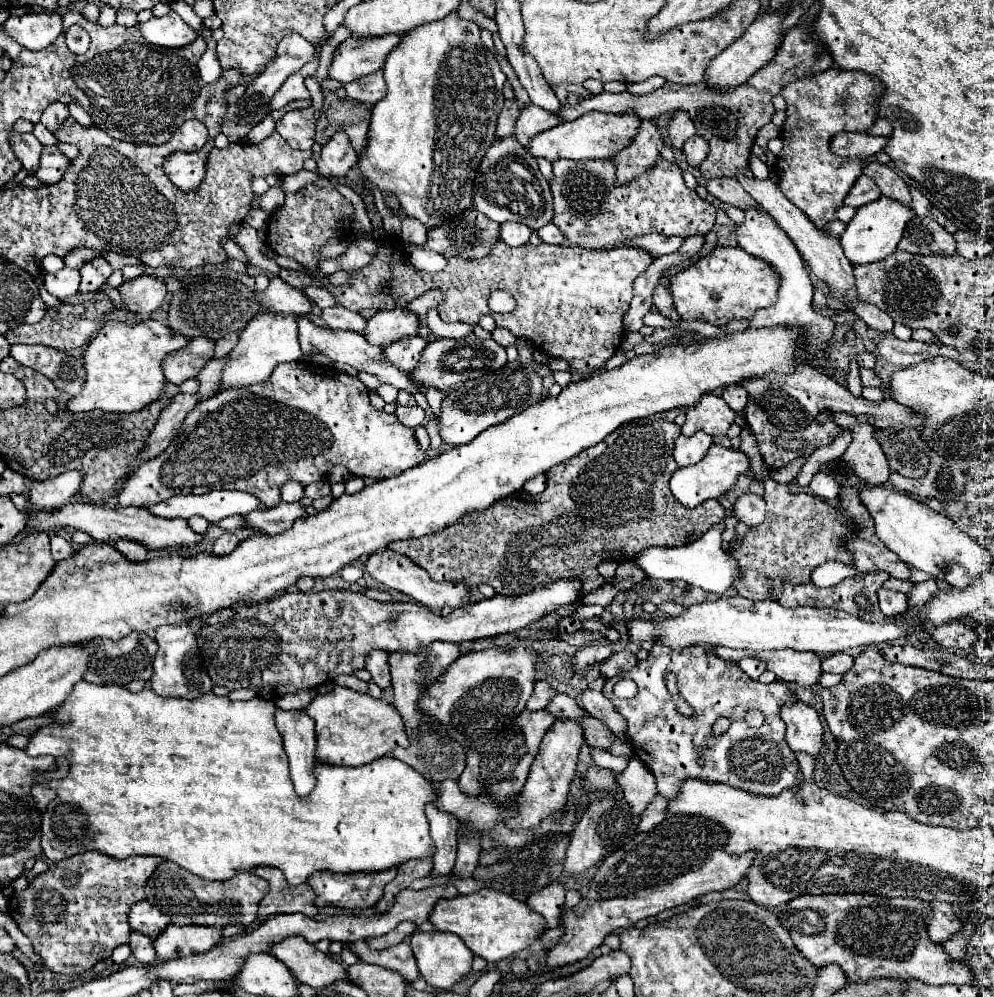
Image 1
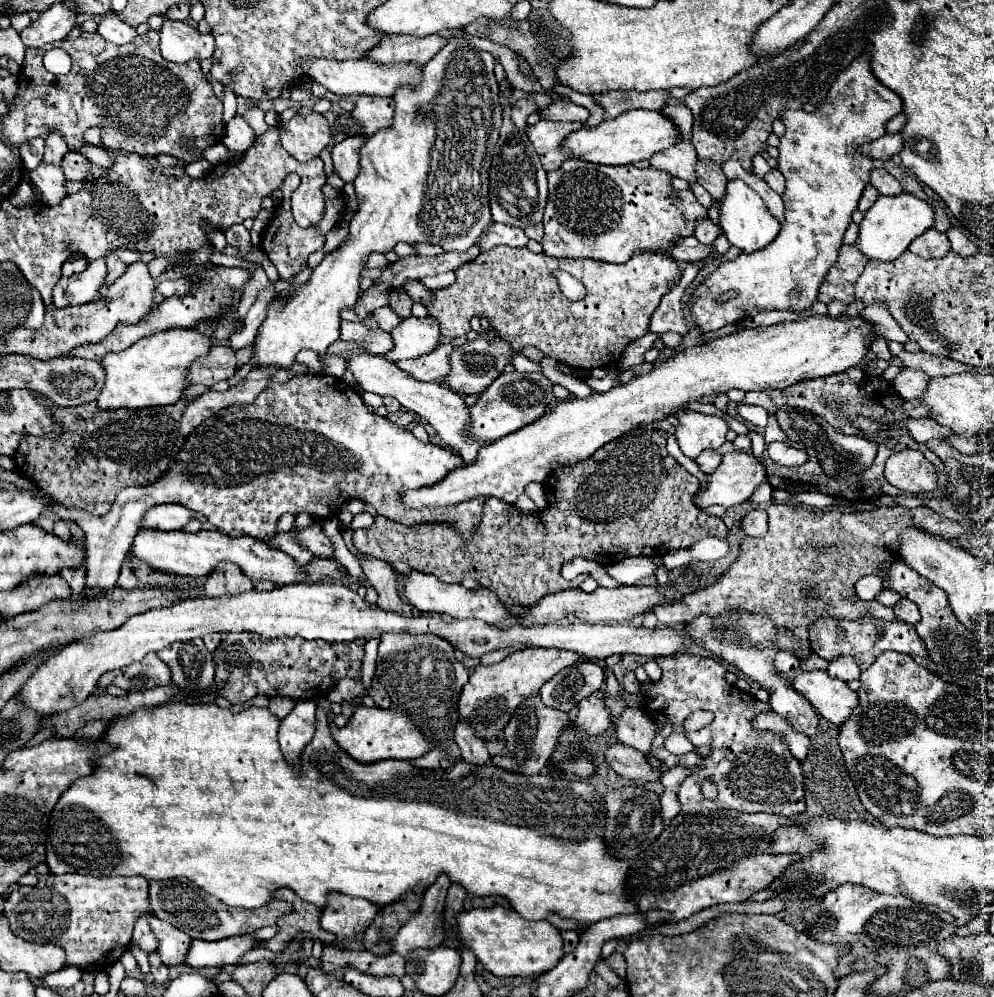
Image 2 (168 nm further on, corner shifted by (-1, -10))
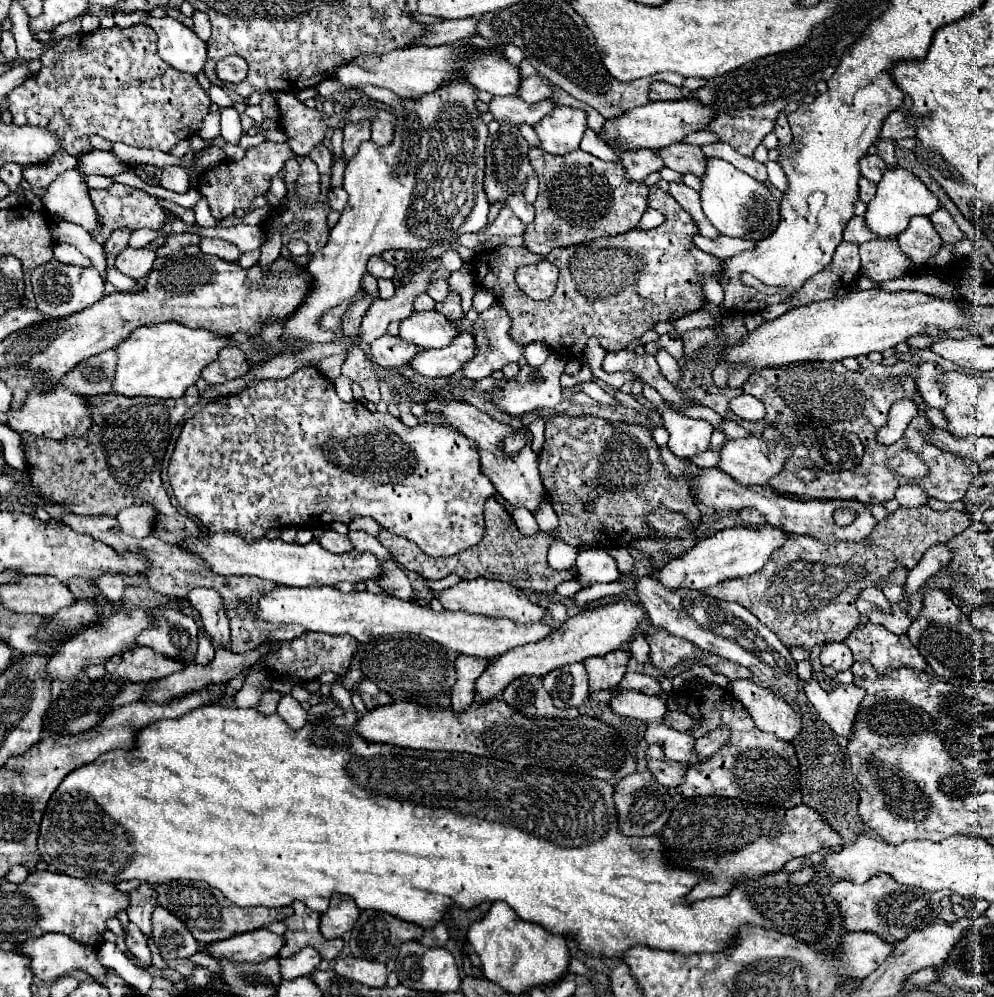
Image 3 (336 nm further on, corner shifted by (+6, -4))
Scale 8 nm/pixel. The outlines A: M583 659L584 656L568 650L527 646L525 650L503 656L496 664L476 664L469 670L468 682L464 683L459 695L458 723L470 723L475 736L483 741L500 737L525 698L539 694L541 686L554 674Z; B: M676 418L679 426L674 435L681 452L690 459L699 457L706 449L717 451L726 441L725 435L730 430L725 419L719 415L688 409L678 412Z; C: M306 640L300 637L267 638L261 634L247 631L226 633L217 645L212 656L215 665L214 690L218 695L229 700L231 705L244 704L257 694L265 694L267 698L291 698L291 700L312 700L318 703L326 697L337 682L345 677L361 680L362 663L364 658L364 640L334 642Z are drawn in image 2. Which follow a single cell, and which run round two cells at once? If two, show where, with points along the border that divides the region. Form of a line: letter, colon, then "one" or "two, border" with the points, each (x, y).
A: one
B: one
C: one

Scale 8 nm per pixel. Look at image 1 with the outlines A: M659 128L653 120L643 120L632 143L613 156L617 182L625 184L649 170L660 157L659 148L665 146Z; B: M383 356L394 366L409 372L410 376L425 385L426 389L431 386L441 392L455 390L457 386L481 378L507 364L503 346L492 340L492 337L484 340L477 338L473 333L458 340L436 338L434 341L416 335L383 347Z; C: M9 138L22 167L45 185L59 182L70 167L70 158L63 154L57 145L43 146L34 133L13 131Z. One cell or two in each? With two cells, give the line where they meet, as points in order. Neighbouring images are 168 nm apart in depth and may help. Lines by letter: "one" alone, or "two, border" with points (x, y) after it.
A: one
B: two, border (429, 341), (425, 345), (411, 373)
C: two, border (44, 146), (40, 154), (39, 166), (32, 173)

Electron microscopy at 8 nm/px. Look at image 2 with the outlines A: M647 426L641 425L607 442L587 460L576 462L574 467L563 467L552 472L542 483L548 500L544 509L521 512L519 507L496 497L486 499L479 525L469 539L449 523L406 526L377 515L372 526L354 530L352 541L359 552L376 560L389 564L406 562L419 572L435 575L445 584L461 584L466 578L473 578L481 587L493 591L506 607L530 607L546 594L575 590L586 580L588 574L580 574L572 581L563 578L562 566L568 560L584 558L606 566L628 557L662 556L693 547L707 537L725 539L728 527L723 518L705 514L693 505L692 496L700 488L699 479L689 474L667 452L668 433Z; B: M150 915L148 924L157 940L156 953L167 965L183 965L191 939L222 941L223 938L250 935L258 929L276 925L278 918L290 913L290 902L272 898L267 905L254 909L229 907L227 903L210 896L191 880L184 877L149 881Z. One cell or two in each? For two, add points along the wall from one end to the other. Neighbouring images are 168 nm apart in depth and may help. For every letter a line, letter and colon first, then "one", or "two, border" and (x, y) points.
A: one
B: two, border (151, 914), (171, 923), (192, 938)

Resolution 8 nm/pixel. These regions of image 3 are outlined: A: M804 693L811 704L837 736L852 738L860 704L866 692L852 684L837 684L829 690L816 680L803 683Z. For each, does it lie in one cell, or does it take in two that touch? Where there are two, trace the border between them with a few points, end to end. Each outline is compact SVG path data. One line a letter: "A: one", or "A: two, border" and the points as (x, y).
A: one

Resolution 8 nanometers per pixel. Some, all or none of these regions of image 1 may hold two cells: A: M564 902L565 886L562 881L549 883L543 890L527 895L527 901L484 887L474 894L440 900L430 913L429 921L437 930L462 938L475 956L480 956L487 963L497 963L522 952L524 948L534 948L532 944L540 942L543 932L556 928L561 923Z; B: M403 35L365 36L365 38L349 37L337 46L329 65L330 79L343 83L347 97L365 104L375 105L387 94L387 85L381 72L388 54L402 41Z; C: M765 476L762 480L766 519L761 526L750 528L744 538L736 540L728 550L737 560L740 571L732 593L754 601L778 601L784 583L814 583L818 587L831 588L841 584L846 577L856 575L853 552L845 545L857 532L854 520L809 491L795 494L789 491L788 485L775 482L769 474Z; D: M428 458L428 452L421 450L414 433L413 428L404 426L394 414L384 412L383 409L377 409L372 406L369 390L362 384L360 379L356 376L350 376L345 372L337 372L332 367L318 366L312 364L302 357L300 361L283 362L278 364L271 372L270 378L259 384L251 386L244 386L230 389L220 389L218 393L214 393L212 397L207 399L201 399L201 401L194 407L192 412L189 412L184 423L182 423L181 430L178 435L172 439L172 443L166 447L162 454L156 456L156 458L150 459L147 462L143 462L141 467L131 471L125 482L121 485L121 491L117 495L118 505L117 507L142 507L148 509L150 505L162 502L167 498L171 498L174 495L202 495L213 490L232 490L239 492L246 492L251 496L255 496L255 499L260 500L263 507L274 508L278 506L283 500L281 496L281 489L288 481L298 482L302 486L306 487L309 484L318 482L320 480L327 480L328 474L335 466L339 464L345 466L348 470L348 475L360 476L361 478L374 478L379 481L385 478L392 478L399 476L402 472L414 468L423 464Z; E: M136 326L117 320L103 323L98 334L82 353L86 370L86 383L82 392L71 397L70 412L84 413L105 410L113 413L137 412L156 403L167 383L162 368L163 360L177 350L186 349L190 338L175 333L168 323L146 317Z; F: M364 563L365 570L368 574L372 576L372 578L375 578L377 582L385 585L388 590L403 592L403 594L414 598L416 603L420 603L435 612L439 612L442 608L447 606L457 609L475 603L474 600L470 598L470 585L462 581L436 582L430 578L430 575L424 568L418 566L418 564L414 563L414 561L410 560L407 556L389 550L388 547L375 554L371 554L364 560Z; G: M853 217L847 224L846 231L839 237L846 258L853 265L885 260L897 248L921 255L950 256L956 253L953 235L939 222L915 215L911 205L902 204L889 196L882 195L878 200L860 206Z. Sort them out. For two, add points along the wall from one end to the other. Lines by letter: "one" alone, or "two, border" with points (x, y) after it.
A: two, border (526, 901), (525, 903), (545, 920), (547, 928)
B: two, border (380, 71), (374, 71), (368, 75), (362, 75), (352, 81), (343, 83)
C: two, border (854, 566), (829, 559), (818, 565), (811, 572), (809, 575), (811, 582)
D: one
E: one
F: one
G: two, border (915, 216), (903, 229), (897, 243), (899, 247)

